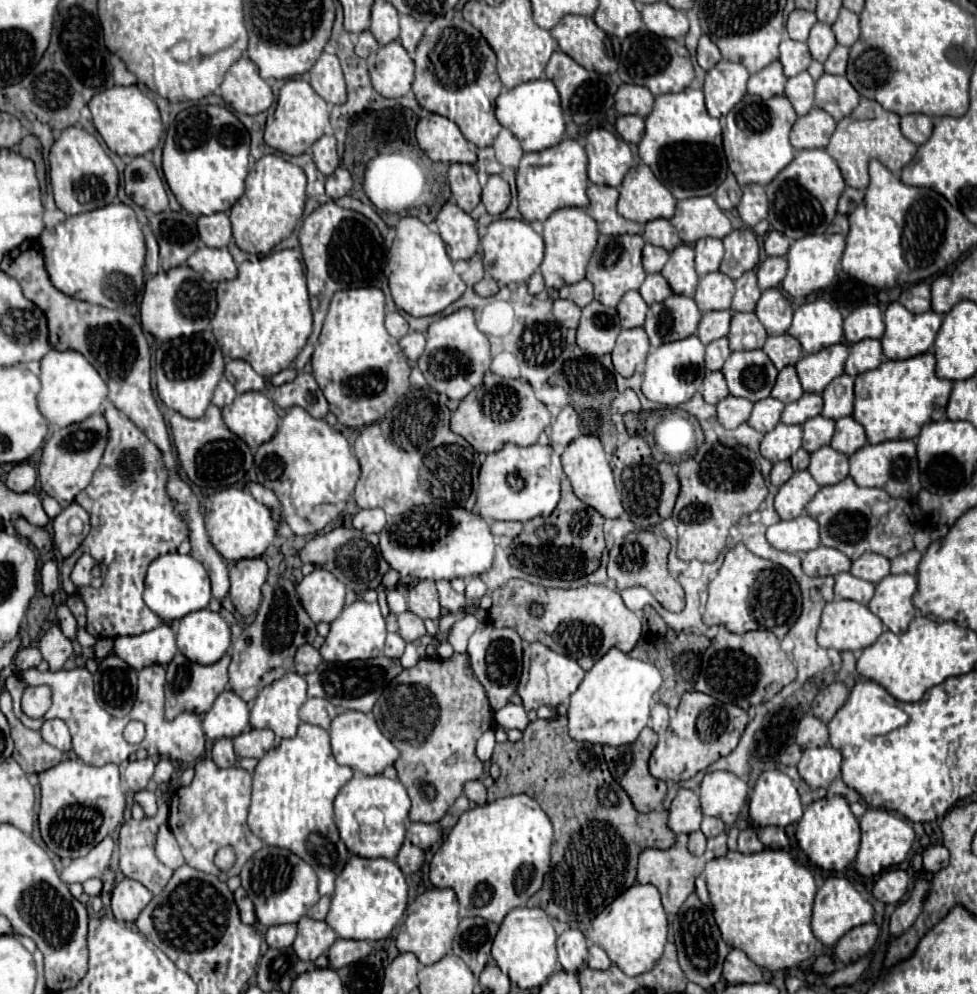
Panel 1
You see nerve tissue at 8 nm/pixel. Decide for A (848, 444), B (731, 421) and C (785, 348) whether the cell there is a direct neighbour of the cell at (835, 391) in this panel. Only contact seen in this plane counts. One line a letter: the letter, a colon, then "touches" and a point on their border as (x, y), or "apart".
A: touches (842, 417)
B: apart
C: apart

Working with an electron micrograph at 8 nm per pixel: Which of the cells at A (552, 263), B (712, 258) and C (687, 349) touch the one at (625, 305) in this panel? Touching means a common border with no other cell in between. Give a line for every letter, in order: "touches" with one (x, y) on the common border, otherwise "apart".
A: apart
B: apart
C: apart

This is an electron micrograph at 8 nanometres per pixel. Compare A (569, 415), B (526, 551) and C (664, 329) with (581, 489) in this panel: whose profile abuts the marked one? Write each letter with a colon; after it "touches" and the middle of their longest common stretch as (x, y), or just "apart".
A: touches (571, 440)
B: touches (585, 502)
C: apart

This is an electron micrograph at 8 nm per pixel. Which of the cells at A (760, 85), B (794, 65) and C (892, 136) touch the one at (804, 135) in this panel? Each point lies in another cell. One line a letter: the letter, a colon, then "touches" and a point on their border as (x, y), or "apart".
A: apart
B: apart
C: touches (831, 134)

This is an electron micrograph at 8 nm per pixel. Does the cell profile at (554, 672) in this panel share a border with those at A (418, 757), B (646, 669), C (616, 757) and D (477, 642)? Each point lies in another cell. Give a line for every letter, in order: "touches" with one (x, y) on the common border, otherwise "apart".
A: apart
B: touches (576, 689)
C: apart
D: touches (517, 684)

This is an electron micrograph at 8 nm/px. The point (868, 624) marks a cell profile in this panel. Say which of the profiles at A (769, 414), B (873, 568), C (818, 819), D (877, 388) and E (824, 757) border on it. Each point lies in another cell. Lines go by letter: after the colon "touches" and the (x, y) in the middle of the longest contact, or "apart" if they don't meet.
A: apart
B: apart
C: apart
D: apart
E: apart

